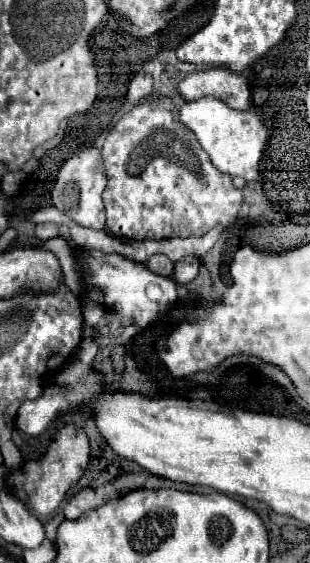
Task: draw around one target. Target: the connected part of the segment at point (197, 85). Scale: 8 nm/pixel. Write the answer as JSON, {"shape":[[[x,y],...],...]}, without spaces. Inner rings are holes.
{"shape":[[[207,69],[187,75],[183,81],[179,81],[177,93],[185,101],[195,101],[211,95],[225,101],[235,111],[247,111],[251,107],[251,91],[247,79],[223,69]]]}

